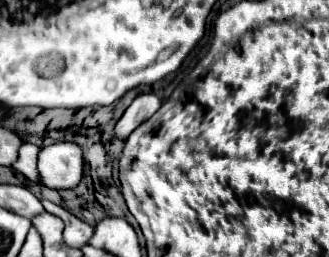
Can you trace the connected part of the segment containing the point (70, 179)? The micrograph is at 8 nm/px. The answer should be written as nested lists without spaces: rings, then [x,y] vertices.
[[[57,142],[39,152],[41,184],[73,188],[83,176],[83,150],[73,142]]]

